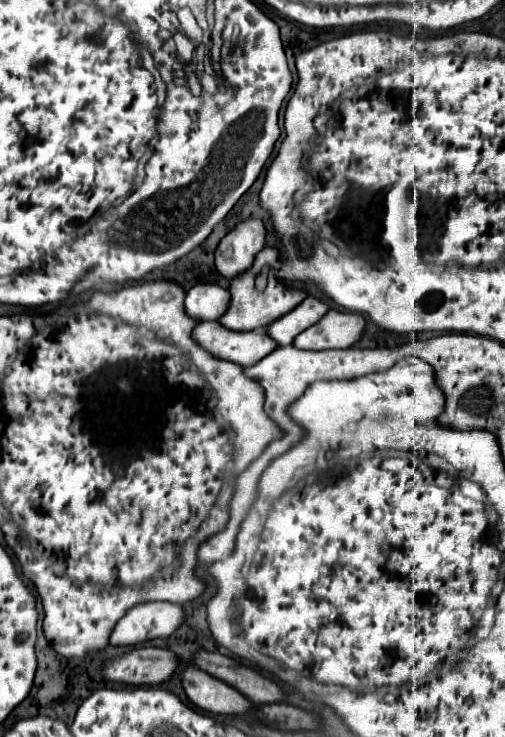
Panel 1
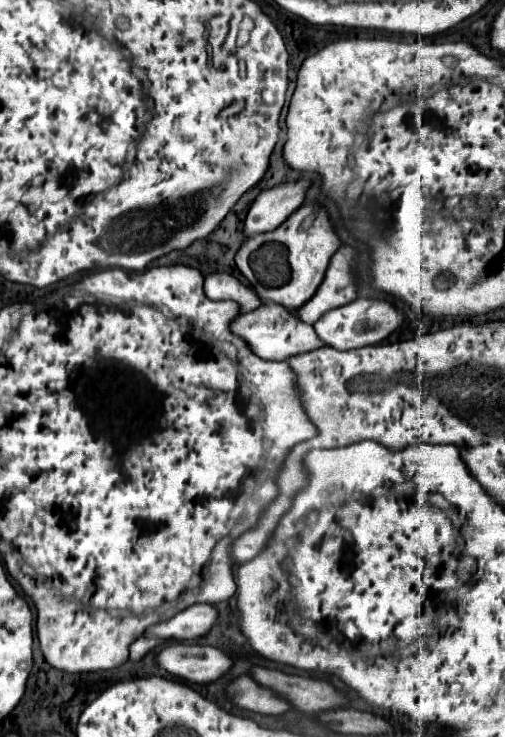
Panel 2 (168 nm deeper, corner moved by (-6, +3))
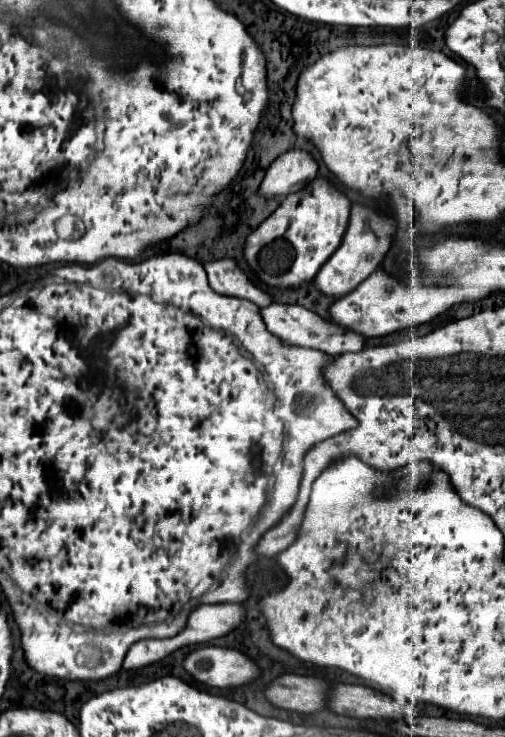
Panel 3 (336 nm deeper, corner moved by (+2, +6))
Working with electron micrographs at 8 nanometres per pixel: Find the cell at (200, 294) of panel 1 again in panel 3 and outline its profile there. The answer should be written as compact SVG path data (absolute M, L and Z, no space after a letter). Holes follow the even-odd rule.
M234 258L206 262L204 268L208 272L208 280L210 280L212 290L218 294L246 298L246 300L258 304L260 308L264 308L272 302L272 296L268 292L260 290L258 286L254 286Z

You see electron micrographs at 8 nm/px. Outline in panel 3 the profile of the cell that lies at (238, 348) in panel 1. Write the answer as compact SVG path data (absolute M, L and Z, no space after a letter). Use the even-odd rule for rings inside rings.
M270 304L270 306L262 308L262 318L264 318L268 330L274 336L278 336L280 340L284 340L286 344L316 348L316 350L322 350L332 356L340 356L346 352L358 352L366 344L364 336L358 336L358 332L346 332L346 328L334 328L334 324L320 318L316 312L310 312L298 304Z

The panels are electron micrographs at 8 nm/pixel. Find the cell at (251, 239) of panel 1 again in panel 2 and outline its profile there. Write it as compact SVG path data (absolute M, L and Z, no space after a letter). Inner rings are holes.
M296 181L296 183L282 183L274 189L262 191L244 219L244 229L242 229L244 239L280 227L284 219L290 217L302 205L306 189L308 181Z

